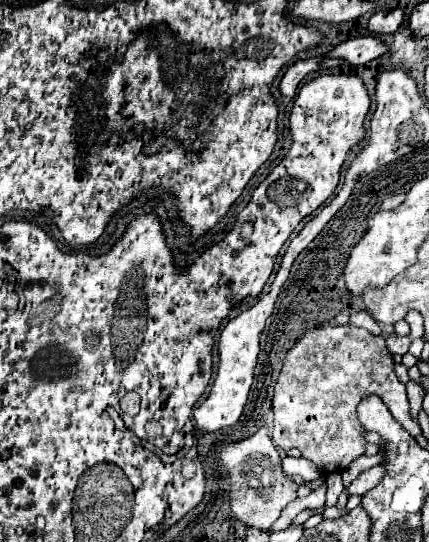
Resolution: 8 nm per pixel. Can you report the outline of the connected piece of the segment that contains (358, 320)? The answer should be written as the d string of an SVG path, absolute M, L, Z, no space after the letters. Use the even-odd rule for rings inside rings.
M365 310L351 314L351 316L349 316L349 322L351 322L353 326L367 328L371 334L381 334L381 328L379 328L379 324L375 322L375 318L373 318L369 312L365 312Z

